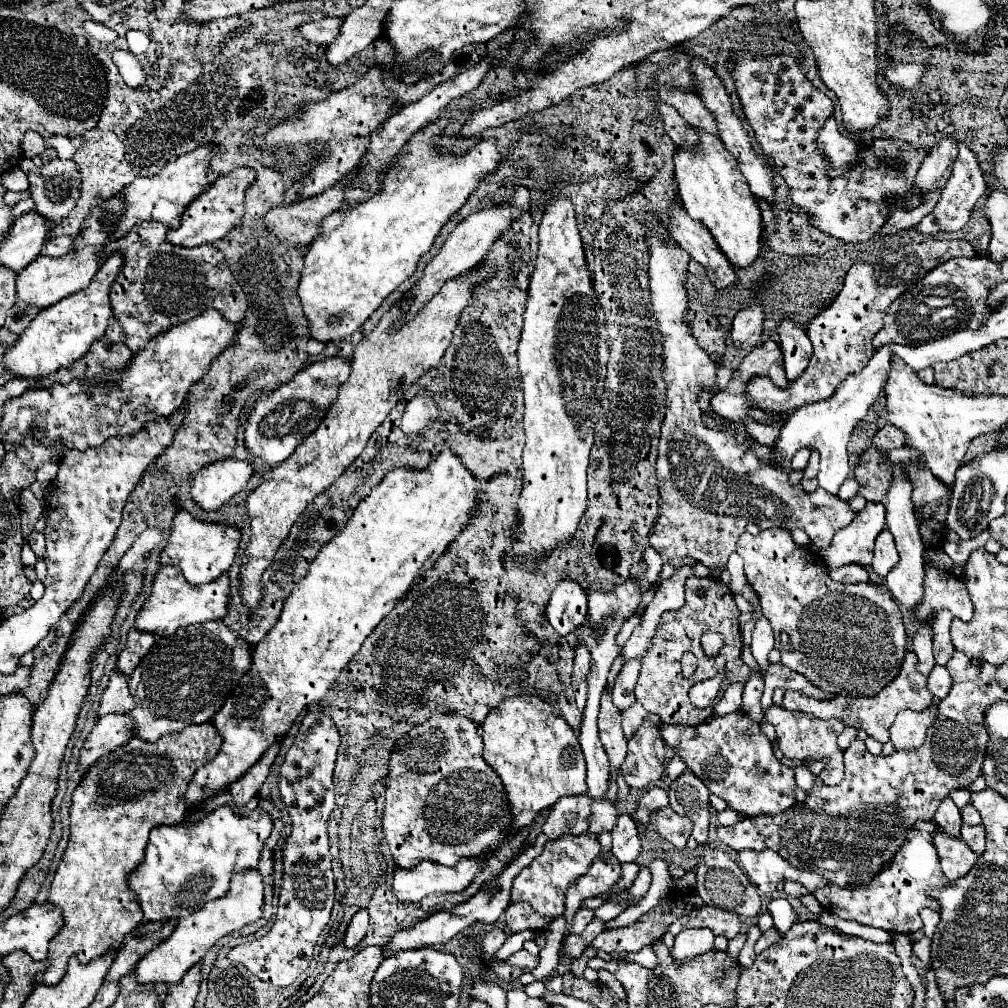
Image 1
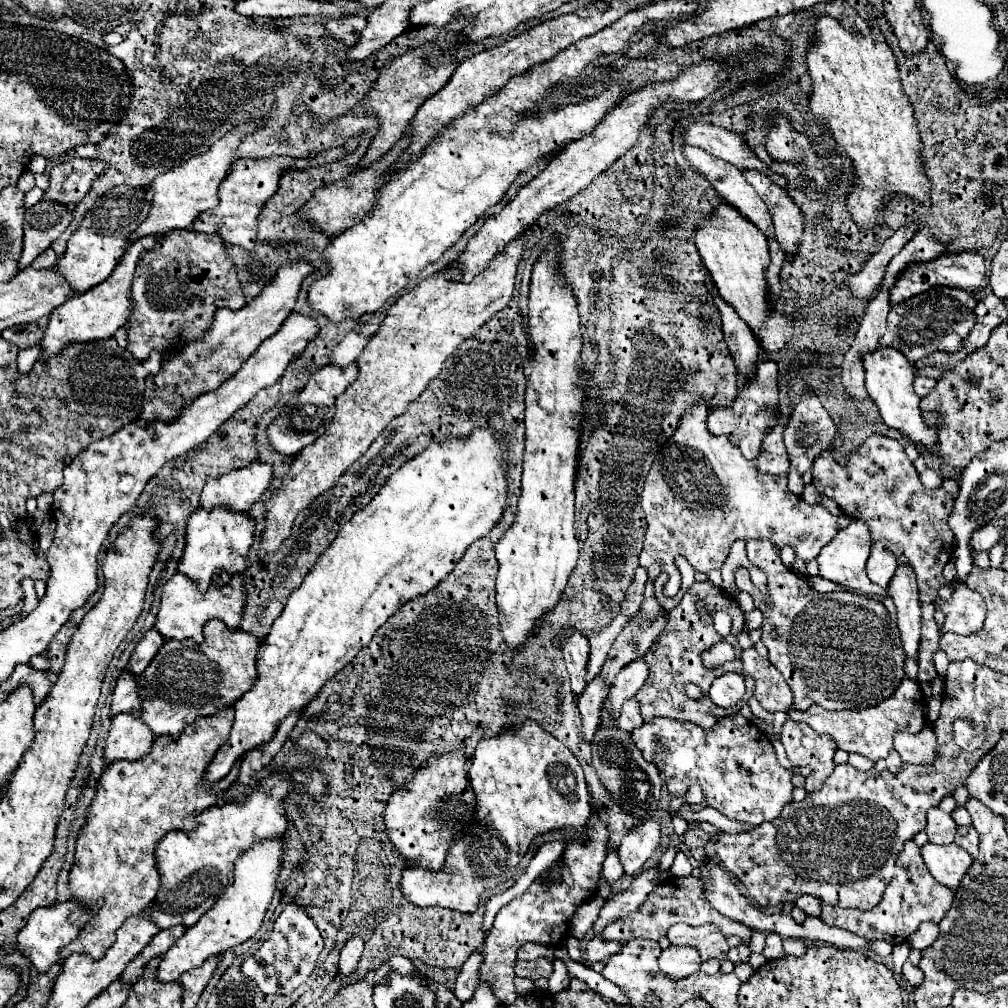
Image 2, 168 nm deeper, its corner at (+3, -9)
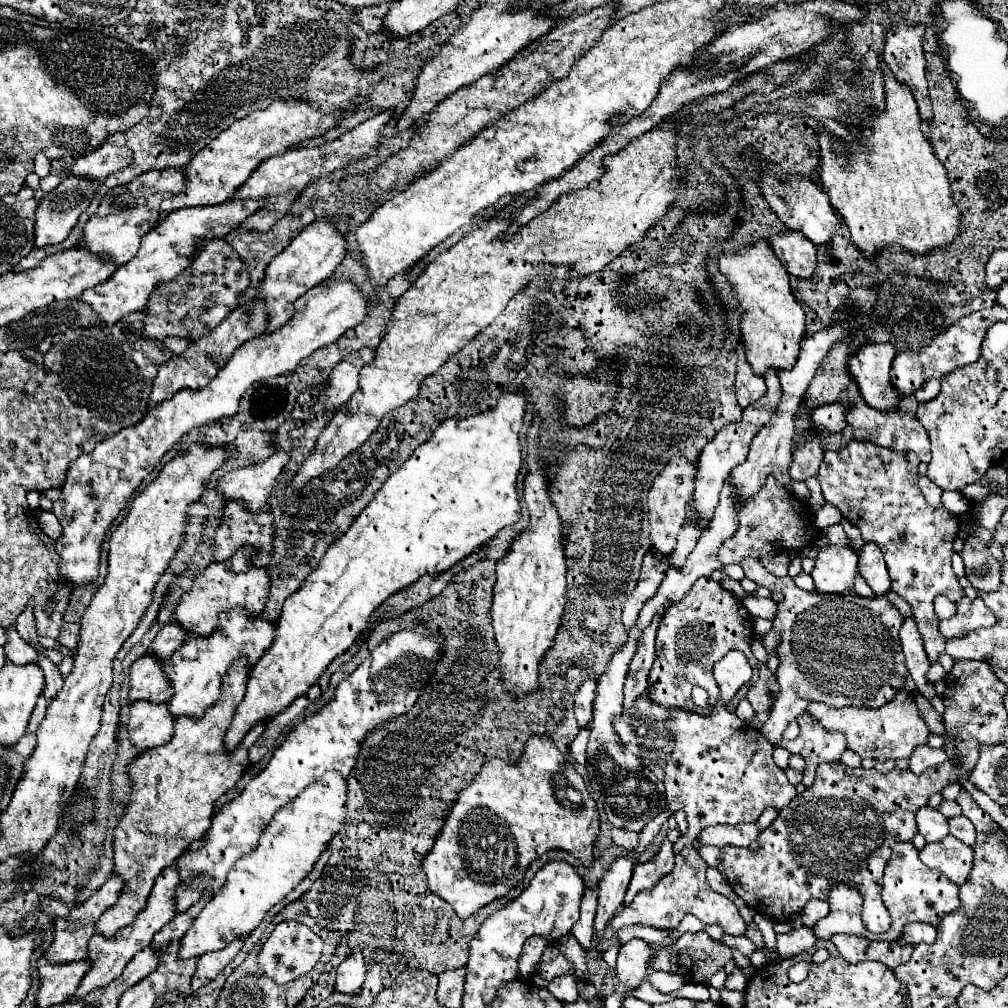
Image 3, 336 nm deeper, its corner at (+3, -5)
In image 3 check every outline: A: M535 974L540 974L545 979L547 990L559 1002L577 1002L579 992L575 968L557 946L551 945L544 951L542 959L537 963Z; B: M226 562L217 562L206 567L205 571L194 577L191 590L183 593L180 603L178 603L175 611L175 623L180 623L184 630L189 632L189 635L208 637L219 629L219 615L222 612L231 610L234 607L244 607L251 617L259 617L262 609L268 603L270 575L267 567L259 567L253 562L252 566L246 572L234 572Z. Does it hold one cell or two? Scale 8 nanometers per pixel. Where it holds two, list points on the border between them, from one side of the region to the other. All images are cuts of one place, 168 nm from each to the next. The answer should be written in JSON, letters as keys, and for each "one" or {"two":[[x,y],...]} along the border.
{"A":{"two":[[574,975],[559,975],[546,982]]},"B":"one"}

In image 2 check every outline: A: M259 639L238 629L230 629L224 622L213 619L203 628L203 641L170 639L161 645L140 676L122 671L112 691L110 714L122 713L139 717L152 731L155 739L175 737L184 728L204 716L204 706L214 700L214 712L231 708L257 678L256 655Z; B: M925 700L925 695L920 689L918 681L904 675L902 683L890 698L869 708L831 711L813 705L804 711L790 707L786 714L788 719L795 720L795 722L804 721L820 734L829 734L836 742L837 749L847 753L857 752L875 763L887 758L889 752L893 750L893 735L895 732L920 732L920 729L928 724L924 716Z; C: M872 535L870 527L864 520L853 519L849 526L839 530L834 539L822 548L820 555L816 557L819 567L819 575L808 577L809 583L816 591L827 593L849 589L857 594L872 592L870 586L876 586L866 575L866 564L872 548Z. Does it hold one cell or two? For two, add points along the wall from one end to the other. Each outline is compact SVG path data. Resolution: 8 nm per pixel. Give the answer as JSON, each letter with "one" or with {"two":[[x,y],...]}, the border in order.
{"A":{"two":[[137,677],[136,690],[140,701],[139,716]]},"B":"one","C":{"two":[[819,575],[840,583],[845,588]]}}

